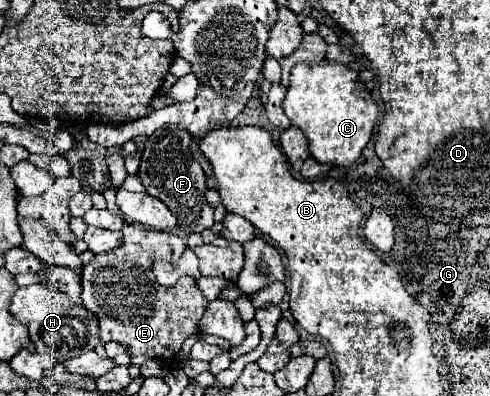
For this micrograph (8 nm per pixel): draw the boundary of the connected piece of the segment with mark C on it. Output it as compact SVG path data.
M323 60L321 64L297 64L291 70L291 84L283 100L283 110L293 126L301 128L309 140L311 156L321 164L347 168L357 162L367 146L379 118L377 102L359 84L359 74L345 64Z

